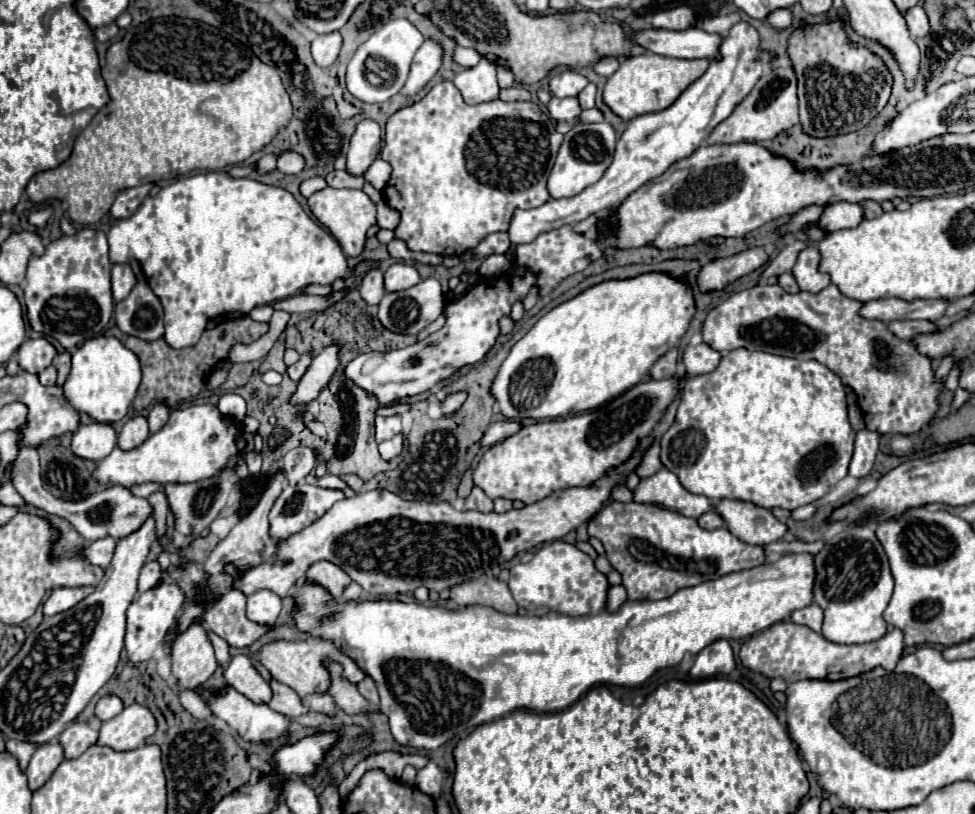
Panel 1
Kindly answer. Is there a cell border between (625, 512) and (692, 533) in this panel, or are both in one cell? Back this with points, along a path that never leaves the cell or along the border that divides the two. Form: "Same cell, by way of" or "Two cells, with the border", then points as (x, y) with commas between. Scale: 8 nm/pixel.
Same cell, by way of (647, 516)

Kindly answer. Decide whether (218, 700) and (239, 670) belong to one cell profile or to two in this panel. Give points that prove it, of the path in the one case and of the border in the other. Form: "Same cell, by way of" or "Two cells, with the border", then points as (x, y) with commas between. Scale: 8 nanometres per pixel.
Two cells, with the border (227, 685), (234, 687), (239, 693), (245, 695), (247, 699), (253, 701), (253, 703), (268, 704)

